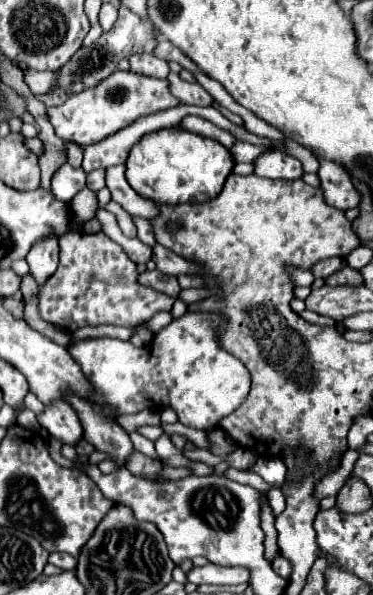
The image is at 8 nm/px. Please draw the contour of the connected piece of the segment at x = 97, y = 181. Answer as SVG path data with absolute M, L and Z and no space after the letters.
M96 169L92 173L88 173L86 177L86 187L94 193L98 193L104 187L104 169Z

